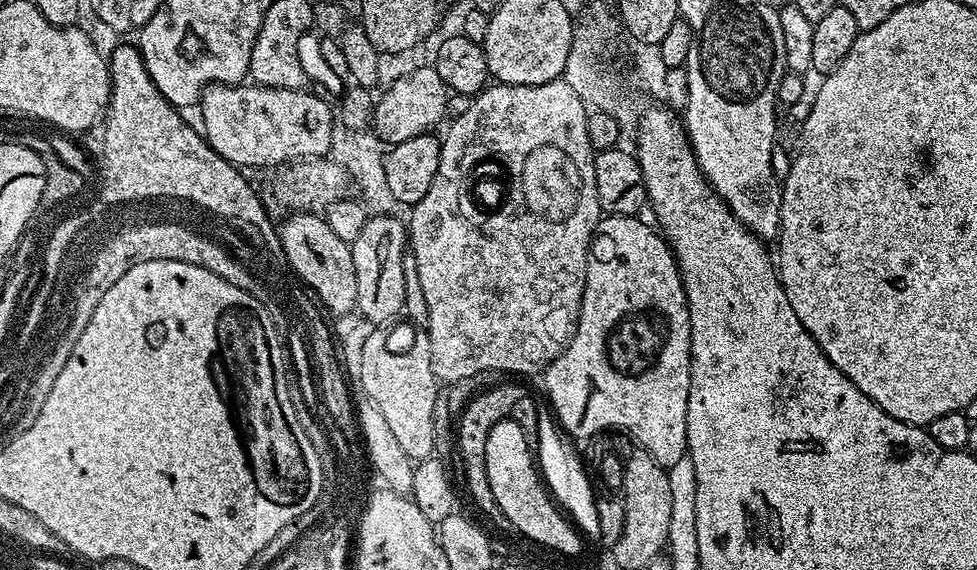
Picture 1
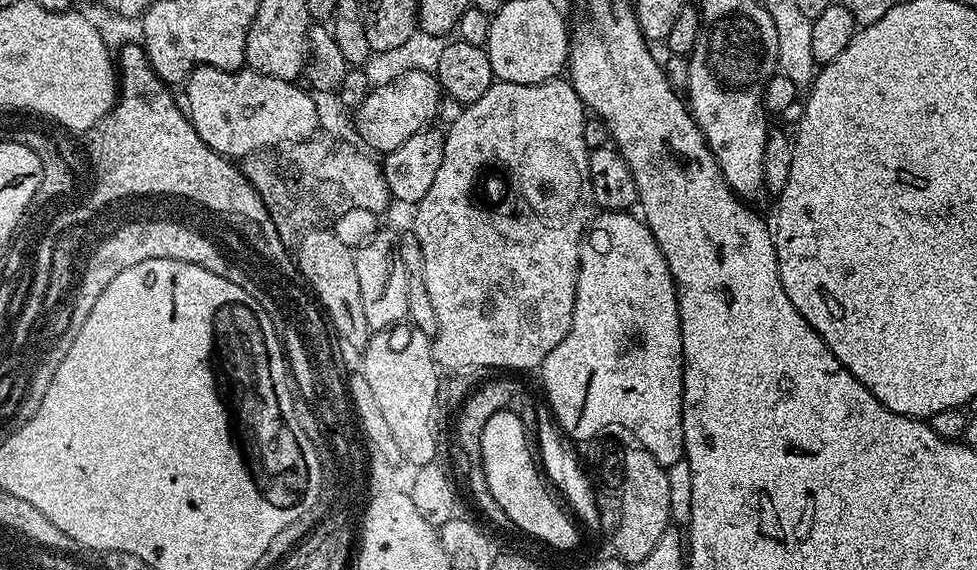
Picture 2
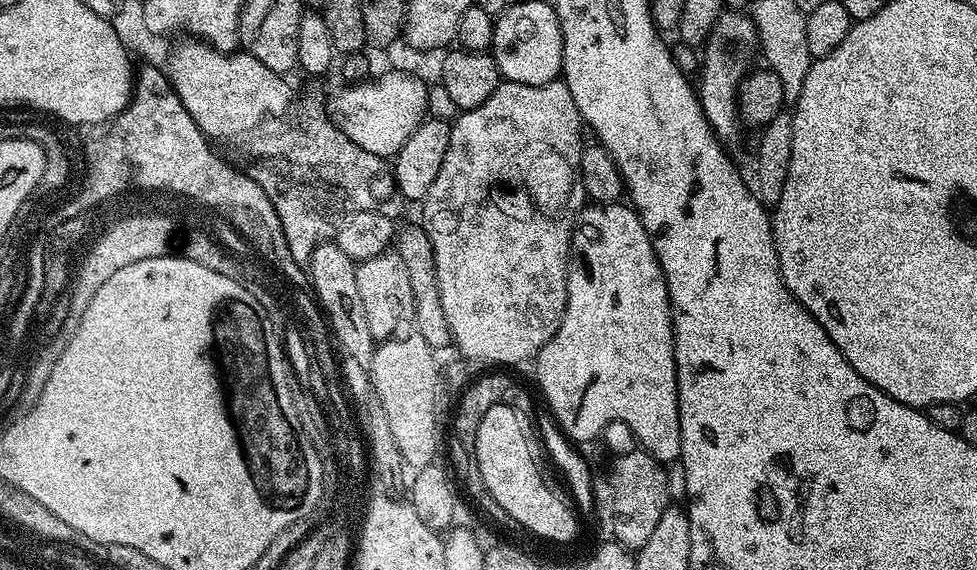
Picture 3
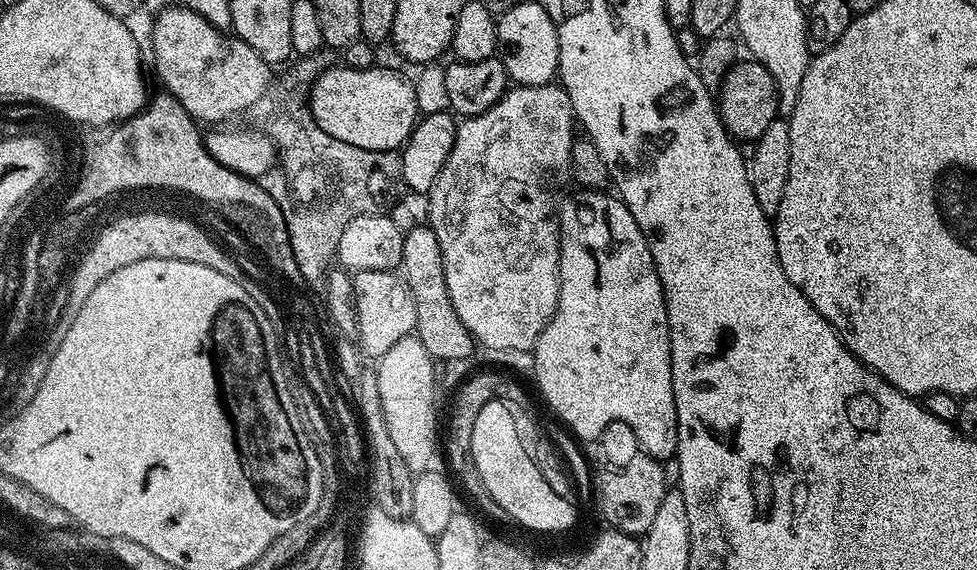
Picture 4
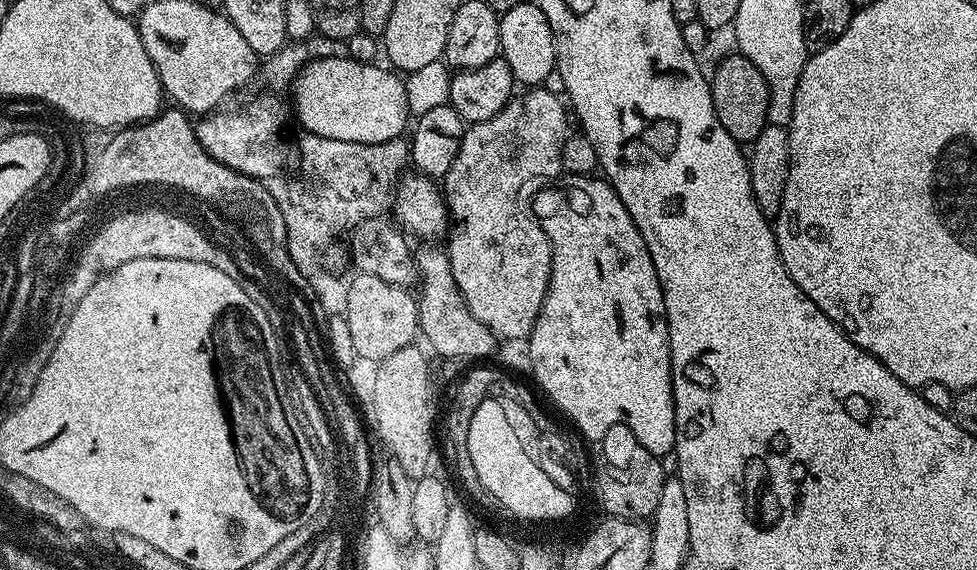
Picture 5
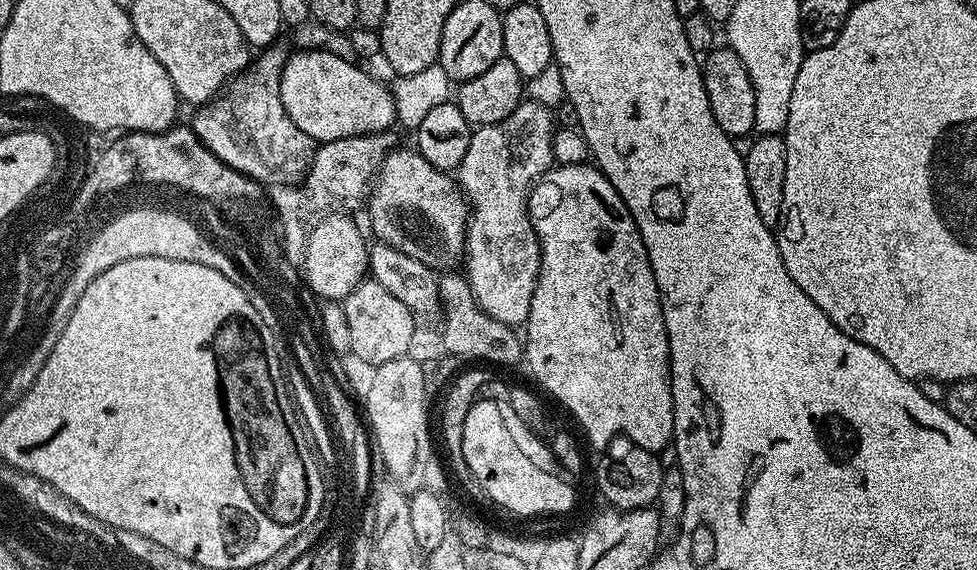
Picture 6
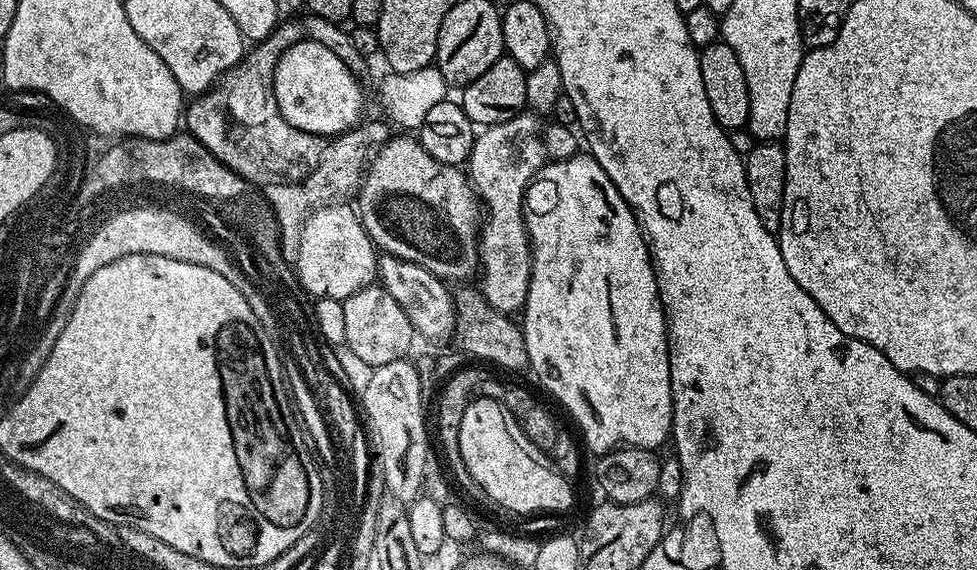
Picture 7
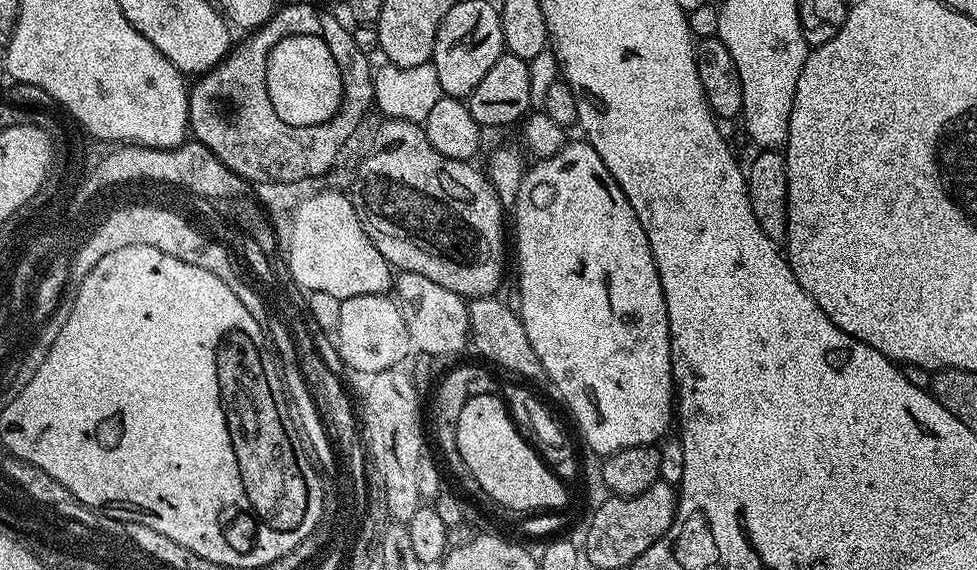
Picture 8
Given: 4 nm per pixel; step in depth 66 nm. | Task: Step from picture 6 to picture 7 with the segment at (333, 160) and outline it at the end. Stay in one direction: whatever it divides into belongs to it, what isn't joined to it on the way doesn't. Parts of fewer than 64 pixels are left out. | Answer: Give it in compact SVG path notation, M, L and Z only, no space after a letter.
M379 119L363 121L331 139L327 143L321 162L301 183L290 186L268 185L263 187L264 197L275 211L275 218L279 224L283 263L294 264L296 262L298 246L301 245L300 231L312 211L347 199L346 196L351 193L353 195L359 189L366 167L372 163L378 150L392 134L391 125L385 119Z

